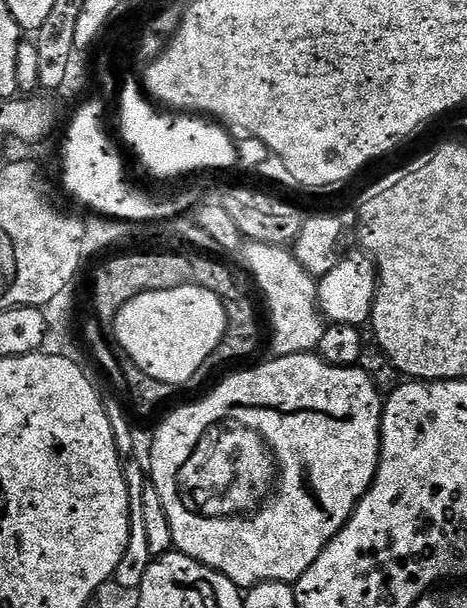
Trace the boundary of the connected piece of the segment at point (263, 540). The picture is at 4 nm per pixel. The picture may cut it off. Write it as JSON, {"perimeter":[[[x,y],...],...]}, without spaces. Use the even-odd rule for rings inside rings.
{"perimeter":[[[312,352],[297,355],[283,355],[281,357],[270,357],[270,362],[265,362],[262,366],[257,366],[254,370],[241,370],[238,374],[233,374],[230,378],[225,378],[206,398],[201,398],[198,402],[193,402],[190,406],[181,406],[178,410],[173,410],[161,422],[161,427],[153,434],[153,447],[149,450],[149,458],[147,457],[147,474],[151,479],[151,483],[158,489],[159,499],[165,509],[167,520],[171,526],[171,536],[173,537],[174,547],[180,553],[191,556],[195,561],[202,562],[204,566],[209,566],[212,570],[217,570],[223,576],[227,576],[227,580],[231,580],[242,591],[248,592],[254,586],[263,584],[264,582],[288,582],[296,583],[298,578],[303,576],[303,572],[307,572],[307,568],[311,568],[311,564],[315,564],[315,560],[319,560],[319,556],[323,552],[323,548],[327,548],[327,544],[335,535],[349,523],[349,518],[355,512],[355,508],[360,504],[361,497],[371,488],[371,484],[377,475],[377,466],[381,463],[381,411],[383,409],[383,395],[378,390],[378,386],[374,382],[374,377],[365,370],[357,366],[336,366],[327,360],[323,360],[321,355]],[[217,418],[239,418],[251,426],[259,426],[261,432],[261,440],[269,446],[269,450],[275,454],[277,462],[285,462],[285,492],[283,496],[277,500],[277,508],[271,508],[271,512],[263,512],[263,508],[259,506],[259,500],[253,502],[251,506],[247,506],[247,512],[243,512],[243,508],[237,508],[233,512],[227,512],[223,516],[223,522],[205,522],[201,518],[195,518],[193,514],[189,514],[183,506],[181,500],[177,498],[179,494],[175,492],[175,476],[177,476],[177,468],[181,466],[181,462],[189,456],[193,444],[199,440],[201,432],[215,422]]]}

